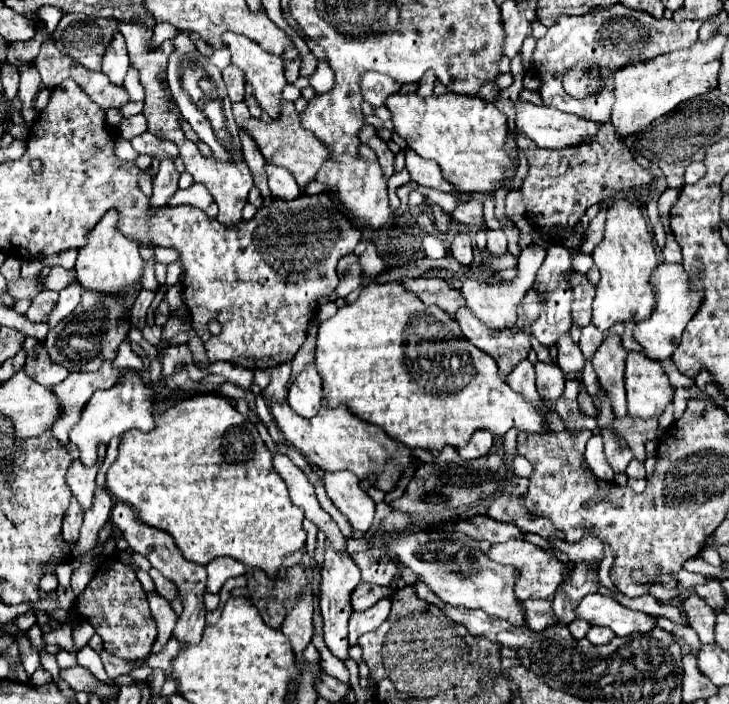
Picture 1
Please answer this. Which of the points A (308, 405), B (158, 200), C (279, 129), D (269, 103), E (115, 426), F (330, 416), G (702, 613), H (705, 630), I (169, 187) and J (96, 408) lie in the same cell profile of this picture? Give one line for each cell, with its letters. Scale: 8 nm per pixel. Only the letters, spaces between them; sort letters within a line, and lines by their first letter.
A
B I
C
D
E J
F
G H

